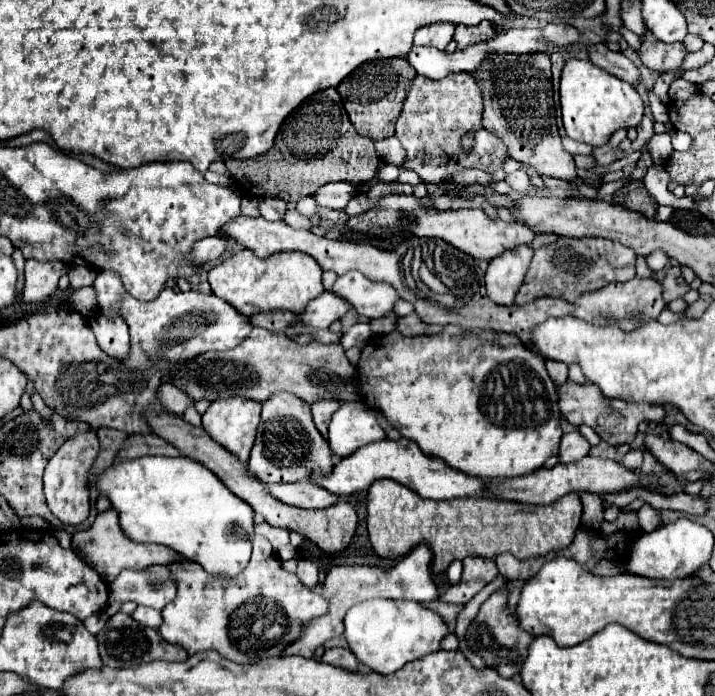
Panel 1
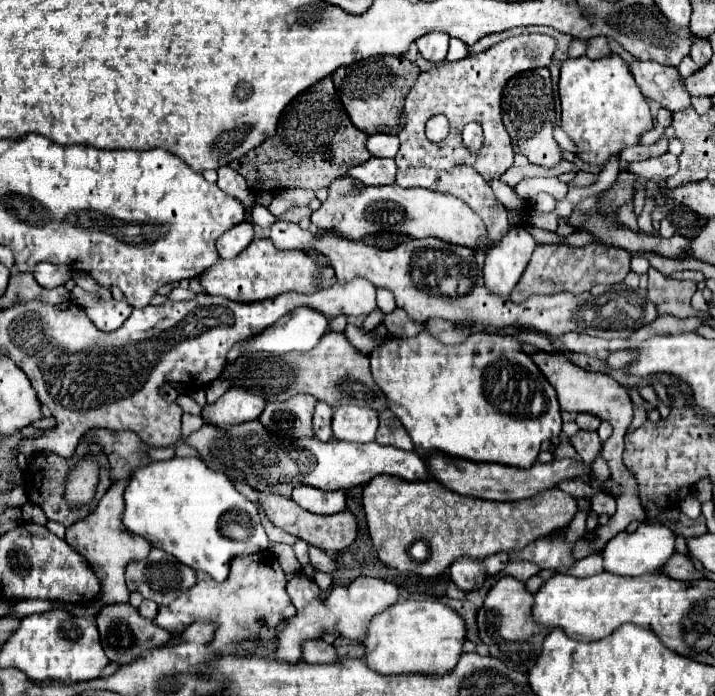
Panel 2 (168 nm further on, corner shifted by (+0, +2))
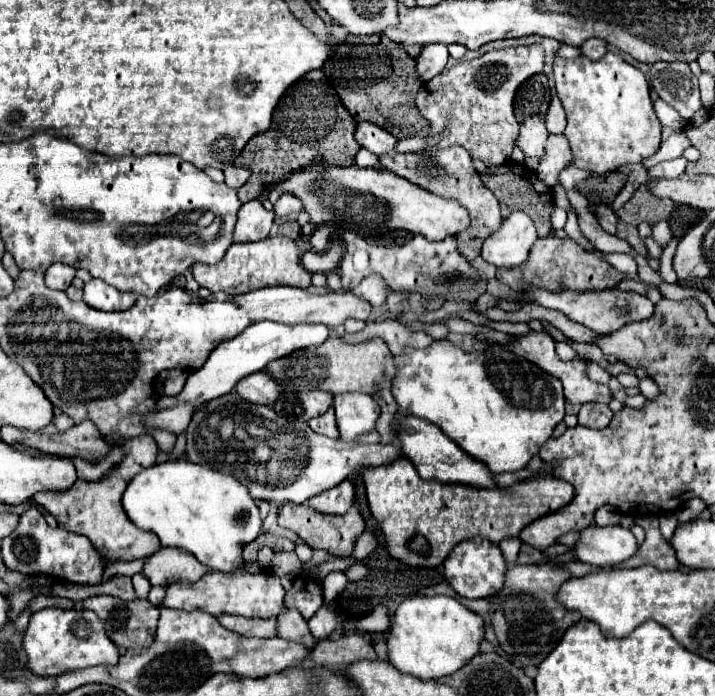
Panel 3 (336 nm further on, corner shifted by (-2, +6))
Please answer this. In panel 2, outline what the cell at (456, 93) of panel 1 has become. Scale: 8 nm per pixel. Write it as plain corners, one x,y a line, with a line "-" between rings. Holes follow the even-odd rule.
521,34
503,40
485,52
457,62
441,62
435,64
429,72
423,72
405,98
405,126
399,132
401,148
395,156
397,168
405,170
409,166
427,166
435,170
451,170
455,166
473,166
487,182
497,180
507,168
513,166
511,138
501,122
501,90
505,82
517,72
549,66
553,52
553,36
-
437,114
447,116
451,130
445,140
429,142
425,138
425,122
-
467,122
479,122
483,126
485,142
477,154
471,154
461,142
461,132

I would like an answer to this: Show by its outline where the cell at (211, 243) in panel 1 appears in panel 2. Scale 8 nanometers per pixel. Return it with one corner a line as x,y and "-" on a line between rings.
241,222
241,224
233,226
231,230
227,230
217,240
217,252
219,252
221,258
233,258
241,250
245,250
251,240
253,240
253,228
251,228
251,224
249,222

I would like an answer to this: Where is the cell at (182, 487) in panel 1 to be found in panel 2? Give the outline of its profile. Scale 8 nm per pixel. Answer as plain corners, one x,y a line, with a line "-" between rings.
175,456
171,460
151,462
137,468
125,488
125,528
137,536
143,536
155,548
173,554
179,562
191,566
193,570
209,574
217,582
223,582
229,576
229,564
233,558
263,552
269,546
257,506
239,494
225,474
213,472
199,458

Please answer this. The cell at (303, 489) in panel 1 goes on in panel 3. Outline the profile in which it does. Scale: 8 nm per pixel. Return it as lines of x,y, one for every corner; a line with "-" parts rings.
343,480
339,486
325,490
315,498
309,498
307,504
323,514
345,514
353,506
353,500
355,500
353,484
351,480

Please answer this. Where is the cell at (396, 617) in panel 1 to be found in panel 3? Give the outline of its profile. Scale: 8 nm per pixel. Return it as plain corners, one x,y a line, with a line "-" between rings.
414,595
403,600
391,618
391,628
387,632
389,662
403,674
437,680
461,670
471,658
475,658
483,638
483,618
459,604
455,598

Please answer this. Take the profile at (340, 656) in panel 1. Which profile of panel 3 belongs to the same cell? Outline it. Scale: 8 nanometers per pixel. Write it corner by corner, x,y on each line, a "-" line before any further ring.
283,608
277,614
277,636
285,638
285,640
301,642
309,650
317,644
317,640
309,632
305,618
299,614
299,610
291,610
291,608

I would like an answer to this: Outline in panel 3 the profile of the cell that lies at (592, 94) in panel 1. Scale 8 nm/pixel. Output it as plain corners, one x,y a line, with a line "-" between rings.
607,52
597,62
591,62
583,56
577,60
555,58
553,78
555,78
557,96
561,98
563,108
567,112
567,128
563,134
573,152
571,162
577,168
589,170
593,174
605,174
605,172
613,172
625,164
643,162
659,150
663,126
653,110
653,102
649,96
649,82
641,70
627,64
619,54

